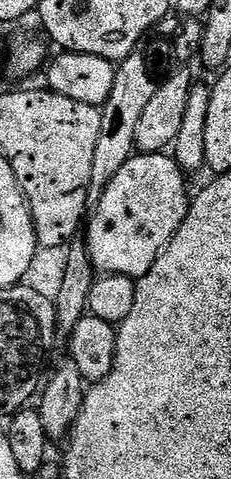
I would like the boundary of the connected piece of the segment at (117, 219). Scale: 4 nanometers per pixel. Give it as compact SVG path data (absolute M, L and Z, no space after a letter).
M137 152L114 175L99 194L96 214L86 225L88 253L97 274L120 273L123 277L139 279L154 267L188 214L190 192L184 180L184 170L175 156L167 152Z

